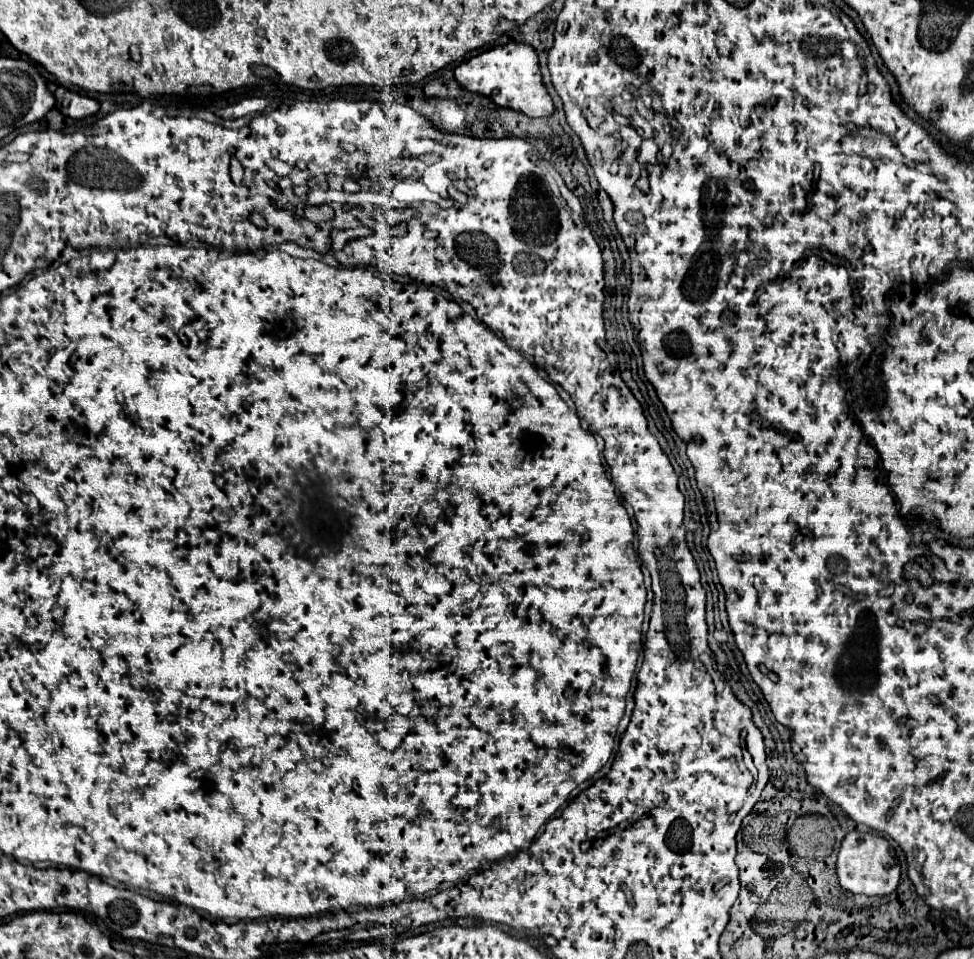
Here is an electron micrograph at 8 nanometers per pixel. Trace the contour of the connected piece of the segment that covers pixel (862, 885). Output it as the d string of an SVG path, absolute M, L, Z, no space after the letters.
M852 831L844 837L840 851L838 851L838 879L842 889L850 893L862 893L862 895L890 895L896 891L900 883L900 865L896 863L892 855L890 843L880 835L870 833L858 833Z

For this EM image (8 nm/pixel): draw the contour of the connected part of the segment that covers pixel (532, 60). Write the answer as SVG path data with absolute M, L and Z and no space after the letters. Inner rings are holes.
M526 43L500 45L496 49L470 57L468 61L462 61L456 67L454 75L464 89L472 93L482 93L500 107L526 113L528 117L548 117L554 113L554 101L542 83L538 55L534 53L532 45ZM512 105L522 105L522 107L512 107Z

